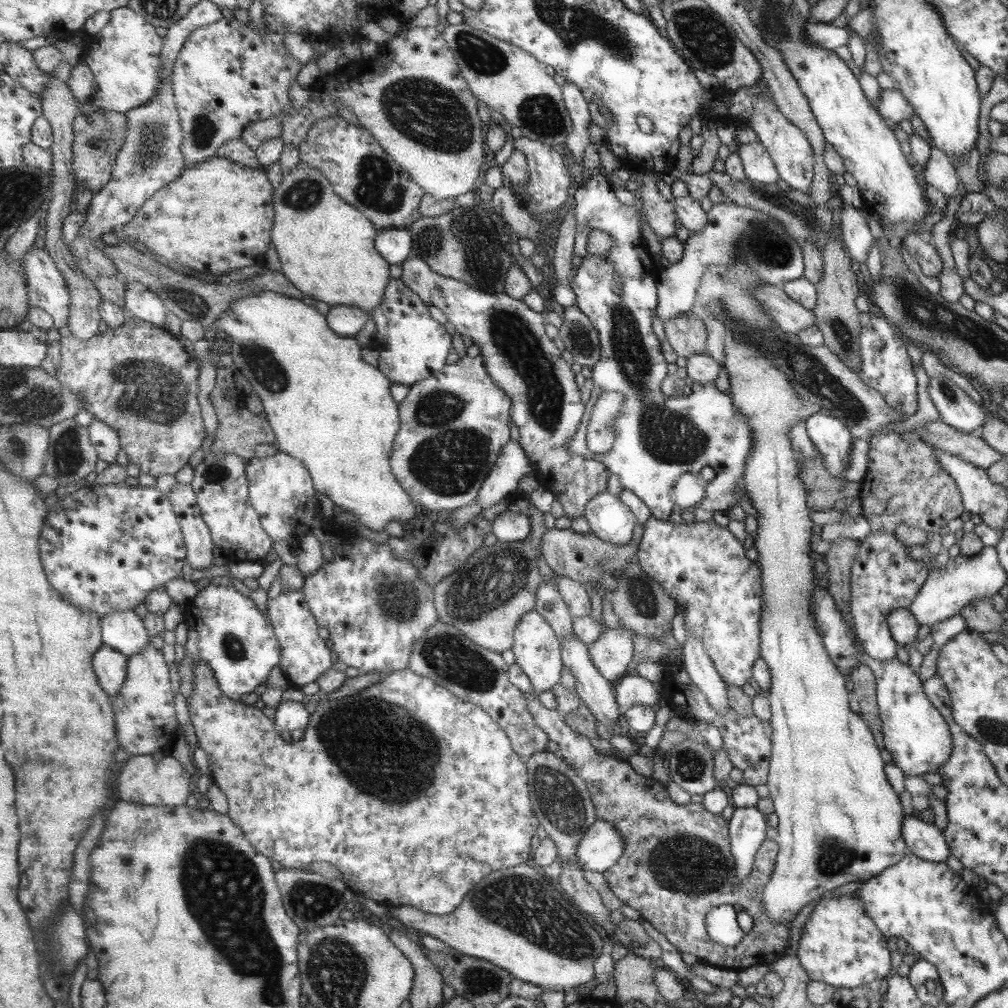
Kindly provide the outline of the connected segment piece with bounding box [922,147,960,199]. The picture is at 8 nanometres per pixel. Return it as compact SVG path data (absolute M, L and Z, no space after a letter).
M935 147L930 150L929 158L925 162L922 180L929 186L937 188L947 199L957 192L957 184L960 182L948 156L944 154L944 151L937 150Z

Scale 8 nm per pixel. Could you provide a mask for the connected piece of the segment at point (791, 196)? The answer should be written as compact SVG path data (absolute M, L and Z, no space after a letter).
M709 170L706 174L711 184L717 186L724 197L729 197L729 200L739 206L749 206L753 210L767 214L769 218L775 218L799 244L801 241L809 241L821 251L830 238L830 232L834 226L830 220L829 212L825 207L816 205L806 193L789 188L782 190L775 183L764 185L757 181L748 180L746 177L743 180L731 180L726 173L719 174L713 170Z

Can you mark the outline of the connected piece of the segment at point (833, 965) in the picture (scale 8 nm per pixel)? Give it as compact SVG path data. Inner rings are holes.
M852 893L841 894L840 896L831 896L825 894L826 898L823 898L816 902L815 906L810 910L810 913L806 916L804 923L802 924L800 930L800 937L798 940L798 947L796 950L796 957L799 961L800 967L805 971L807 979L809 981L820 981L833 989L837 990L839 988L852 989L855 987L869 985L873 980L881 980L883 976L889 972L889 950L885 948L885 935L881 934L881 931L877 928L876 923L873 922L872 918L869 918L868 914L865 914L863 907L861 906L861 901L853 896Z

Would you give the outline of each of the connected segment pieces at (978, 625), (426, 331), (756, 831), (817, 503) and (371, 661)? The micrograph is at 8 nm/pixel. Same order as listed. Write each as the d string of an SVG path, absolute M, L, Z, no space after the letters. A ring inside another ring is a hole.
M987 597L974 598L959 613L963 617L967 628L981 634L1001 632L999 628L1005 621L1001 618L999 612L992 607L990 599Z
M401 277L389 281L383 304L377 306L371 315L376 324L375 339L384 346L378 351L378 367L392 383L412 387L445 366L445 356L451 350L451 336L445 334L448 326L433 320L421 295L407 286Z
M754 806L734 808L728 820L730 851L735 862L735 883L740 884L751 872L753 856L766 839L766 816Z
M820 459L803 461L798 474L806 494L805 504L810 510L825 512L833 508L836 500L861 497L860 481L840 485L839 478L833 478Z
M354 538L342 554L335 555L331 562L322 562L321 568L306 578L303 590L318 625L329 631L332 652L337 654L337 660L356 668L363 675L391 674L409 668L417 640L423 638L439 620L435 594L423 577L416 564L397 558L387 542L377 544L365 538Z

